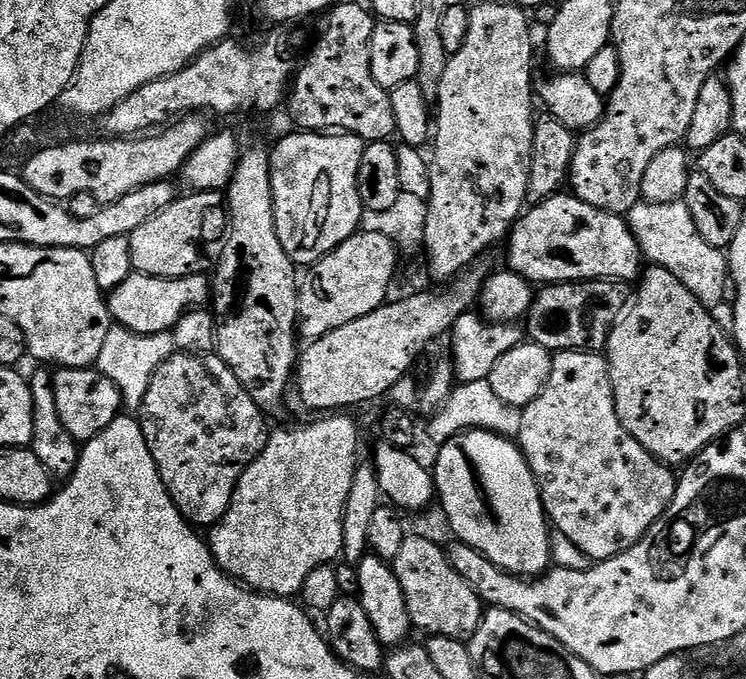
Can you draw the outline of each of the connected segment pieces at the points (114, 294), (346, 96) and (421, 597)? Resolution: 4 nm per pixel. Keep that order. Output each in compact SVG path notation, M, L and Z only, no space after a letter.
M132 272L122 286L107 293L108 312L117 325L136 335L171 333L172 327L183 318L185 312L200 310L207 305L204 303L208 300L208 279L207 275L203 275L171 280Z
M342 2L328 9L323 17L324 29L321 30L312 53L308 57L305 55L302 63L297 67L286 97L286 109L288 108L289 114L292 115L297 129L325 134L332 134L339 130L344 134L359 136L365 142L391 141L396 136L396 123L394 110L390 106L389 89L378 86L378 82L374 82L374 74L370 74L370 42L378 20L365 5L364 8L360 4Z
M405 535L402 542L402 551L398 553L398 558L391 561L391 566L396 571L398 582L402 586L402 594L406 594L406 606L412 619L413 629L421 628L424 634L428 636L445 636L455 640L467 641L478 630L486 611L486 605L483 600L474 594L470 582L454 570L448 561L448 553L443 547L439 548L432 540L427 540L424 536Z

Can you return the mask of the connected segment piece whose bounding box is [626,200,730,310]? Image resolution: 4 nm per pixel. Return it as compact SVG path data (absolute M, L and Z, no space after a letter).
M641 200L626 214L628 228L639 244L641 255L651 265L670 270L704 308L716 310L730 288L730 269L727 253L708 242L698 232L689 207L683 201L650 203Z

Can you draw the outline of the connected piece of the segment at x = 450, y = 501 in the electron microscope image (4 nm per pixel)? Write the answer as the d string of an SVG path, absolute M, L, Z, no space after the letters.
M469 428L463 432L459 432L454 438L443 441L439 445L440 453L436 456L436 468L434 467L434 479L436 481L436 496L438 504L444 507L444 516L448 519L448 524L452 527L452 532L459 543L466 546L474 546L474 550L478 550L486 558L490 558L490 562L494 562L494 566L498 566L502 570L509 572L511 576L522 576L525 578L535 578L543 576L549 571L552 564L552 532L550 531L550 521L548 515L544 513L544 503L540 497L540 487L536 484L536 475L532 473L531 466L526 462L524 453L520 450L520 445L515 439L499 436L497 432L487 432L481 428Z

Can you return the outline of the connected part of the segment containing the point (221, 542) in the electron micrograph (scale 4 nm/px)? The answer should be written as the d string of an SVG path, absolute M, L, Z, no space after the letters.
M328 414L323 418L316 418L313 424L302 425L301 428L280 428L277 432L275 429L268 437L266 450L262 450L262 454L258 454L258 458L254 462L250 462L250 466L242 474L232 495L232 504L228 508L227 514L220 519L219 524L211 529L210 547L212 556L216 559L216 565L243 587L266 596L292 598L302 590L302 582L306 582L310 570L341 559L344 550L342 546L342 514L346 510L346 494L350 494L350 482L354 482L354 474L358 467L356 455L360 452L360 428L348 416L351 415Z

